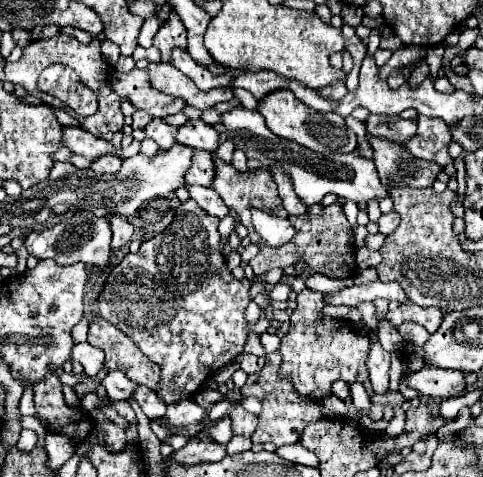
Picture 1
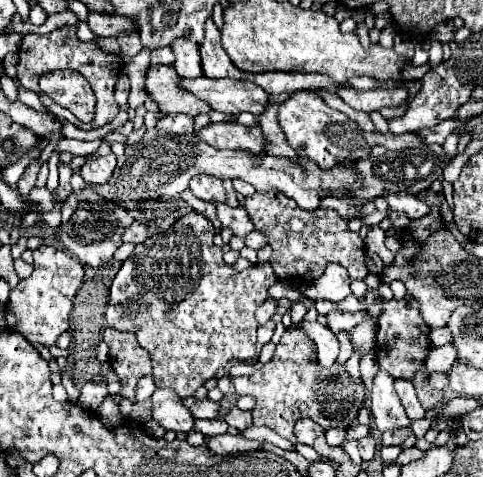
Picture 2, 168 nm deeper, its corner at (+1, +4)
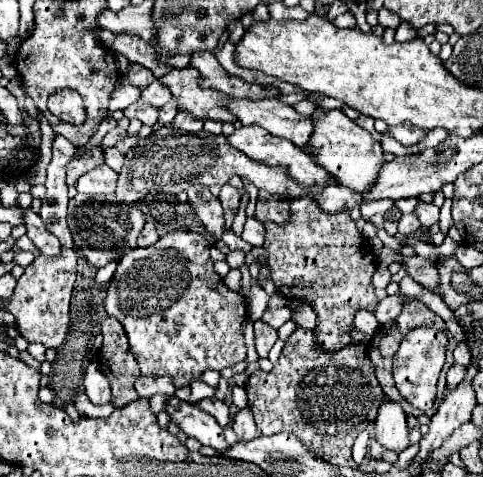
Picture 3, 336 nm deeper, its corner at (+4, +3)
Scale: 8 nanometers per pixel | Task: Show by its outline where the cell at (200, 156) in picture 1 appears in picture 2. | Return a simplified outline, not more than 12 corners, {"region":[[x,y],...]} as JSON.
{"region":[[195,176],[189,188],[199,200],[225,202],[223,180]]}

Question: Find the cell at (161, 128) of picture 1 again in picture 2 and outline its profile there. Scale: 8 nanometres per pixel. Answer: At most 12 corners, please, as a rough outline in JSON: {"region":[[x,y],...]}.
{"region":[[171,114],[159,120],[157,128],[169,134],[191,134],[193,118]]}

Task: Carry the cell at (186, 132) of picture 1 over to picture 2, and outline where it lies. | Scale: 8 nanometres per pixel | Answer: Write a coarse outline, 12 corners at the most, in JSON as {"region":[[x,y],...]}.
{"region":[[209,124],[195,132],[213,148],[265,152],[261,126]]}

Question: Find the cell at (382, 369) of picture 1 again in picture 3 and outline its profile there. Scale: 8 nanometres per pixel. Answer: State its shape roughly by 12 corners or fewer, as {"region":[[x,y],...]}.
{"region":[[384,397],[374,431],[386,449],[404,451],[408,423],[402,407]]}

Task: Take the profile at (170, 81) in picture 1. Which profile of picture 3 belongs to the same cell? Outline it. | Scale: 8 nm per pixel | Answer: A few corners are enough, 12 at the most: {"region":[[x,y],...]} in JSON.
{"region":[[228,97],[242,125],[260,125],[304,151],[310,117],[278,99]]}

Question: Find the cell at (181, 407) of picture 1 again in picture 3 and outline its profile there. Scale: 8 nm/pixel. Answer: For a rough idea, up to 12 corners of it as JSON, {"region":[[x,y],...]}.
{"region":[[202,399],[196,403],[222,427],[230,423],[230,409],[224,401]]}

